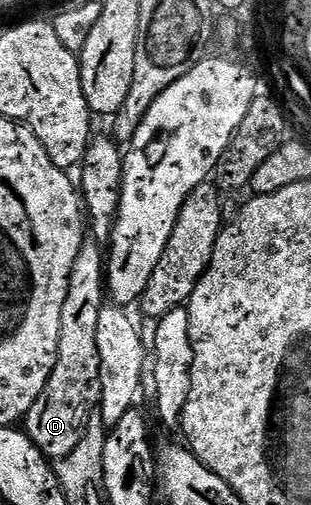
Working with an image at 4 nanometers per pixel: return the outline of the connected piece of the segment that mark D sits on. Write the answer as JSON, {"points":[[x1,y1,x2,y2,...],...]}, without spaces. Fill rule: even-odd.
{"points":[[87,240,73,262,69,292,65,292,65,304,61,308,57,364,25,419,25,432,48,459,65,459,69,452,73,452,73,448,77,448,87,428,89,416,99,405,101,360,97,356,97,316,101,316,104,305,105,250,100,243]]}

